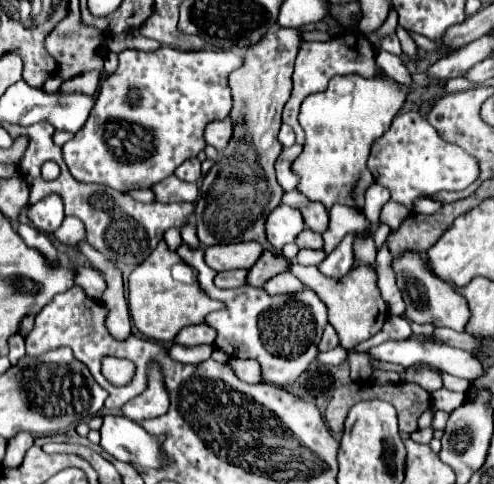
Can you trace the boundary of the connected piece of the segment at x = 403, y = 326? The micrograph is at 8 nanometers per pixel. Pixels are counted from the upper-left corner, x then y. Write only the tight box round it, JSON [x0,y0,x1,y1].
[355,316,413,350]

